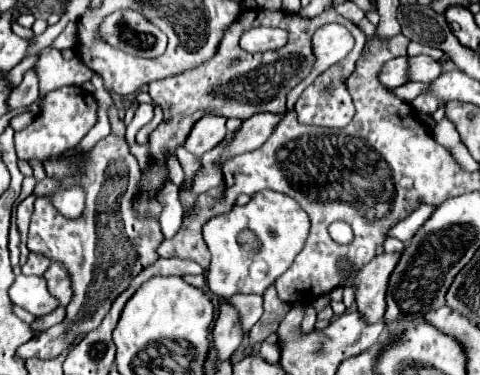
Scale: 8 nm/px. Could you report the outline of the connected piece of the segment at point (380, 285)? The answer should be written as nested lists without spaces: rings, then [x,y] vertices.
[[[382,254],[376,256],[368,266],[364,266],[358,274],[354,274],[344,286],[356,284],[356,298],[358,300],[358,312],[366,318],[366,322],[378,322],[384,316],[386,310],[386,278],[390,276],[390,270],[394,270],[394,262],[398,262],[398,254]]]

